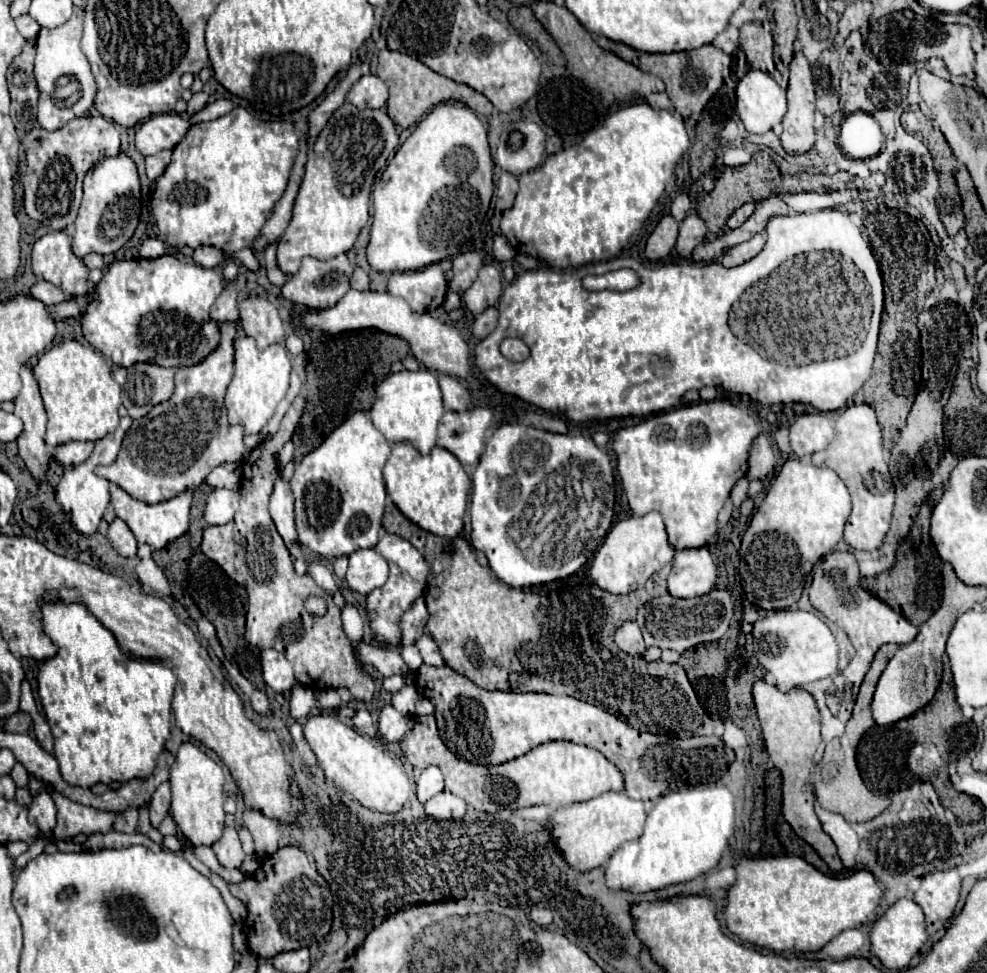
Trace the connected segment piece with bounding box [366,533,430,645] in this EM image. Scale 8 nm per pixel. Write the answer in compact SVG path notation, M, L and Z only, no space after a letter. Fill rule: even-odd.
M382 533L380 541L378 541L378 545L374 549L388 561L390 577L388 577L388 581L380 589L368 593L366 605L368 605L368 611L370 611L370 625L372 625L372 631L376 633L376 639L380 643L384 643L384 645L398 645L400 643L398 619L400 619L400 615L406 609L410 609L410 605L418 597L422 597L422 593L426 589L426 575L428 575L430 567L424 561L424 557L418 553L418 549L410 541L406 541L406 539L398 537L398 535Z

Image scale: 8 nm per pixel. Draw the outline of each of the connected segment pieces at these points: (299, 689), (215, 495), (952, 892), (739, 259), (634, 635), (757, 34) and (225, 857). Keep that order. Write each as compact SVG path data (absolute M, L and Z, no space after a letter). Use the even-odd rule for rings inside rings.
M296 683L296 689L290 691L290 715L292 715L292 719L300 721L300 719L308 717L314 707L316 707L314 691L308 689L306 685Z
M214 489L208 495L204 519L208 525L224 525L232 521L238 509L238 493L230 489Z
M956 867L922 877L920 889L914 893L914 901L924 911L928 935L934 935L950 923L960 897L960 881Z
M754 235L750 241L740 243L740 245L732 247L732 249L728 249L728 251L724 253L724 257L722 257L720 263L722 263L724 267L736 267L736 265L742 265L742 263L750 261L752 257L756 257L756 255L762 251L762 247L764 247L762 235Z
M628 621L620 629L616 629L614 641L620 647L620 651L624 651L628 655L634 655L634 657L640 657L644 653L644 649L646 649L642 633L640 633L640 629L638 629L638 625L634 621Z
M750 21L740 27L740 47L748 57L748 63L752 69L760 69L764 73L770 73L774 67L772 63L772 35L762 27L758 21Z
M226 827L222 839L216 841L212 849L214 849L218 861L220 861L224 867L240 869L240 865L242 865L242 861L244 861L244 851L242 851L242 845L240 845L238 831L236 831L236 829Z

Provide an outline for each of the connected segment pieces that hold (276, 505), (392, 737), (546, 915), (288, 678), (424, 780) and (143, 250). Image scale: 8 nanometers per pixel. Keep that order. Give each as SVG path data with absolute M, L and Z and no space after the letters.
M278 479L274 485L274 493L270 499L270 515L282 539L286 543L298 543L296 521L294 521L294 497L292 497L290 485L282 479Z
M386 705L378 715L378 731L384 735L384 739L388 739L390 743L396 743L408 731L406 717L398 713L392 705Z
M532 907L532 913L530 913L532 921L540 927L548 927L552 923L552 913L548 909L540 909L540 907Z
M276 649L262 651L262 675L264 675L266 685L272 687L276 693L286 693L296 683L290 663Z
M428 767L420 773L418 781L418 801L420 803L426 803L428 799L432 799L434 795L442 793L444 789L444 779L442 779L442 773L438 767Z
M146 239L139 248L139 253L142 258L155 259L169 253L168 244L157 239Z

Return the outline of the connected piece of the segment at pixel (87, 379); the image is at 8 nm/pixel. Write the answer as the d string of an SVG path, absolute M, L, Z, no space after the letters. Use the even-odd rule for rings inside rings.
M64 341L46 351L38 363L34 365L34 377L40 385L42 401L48 415L48 431L46 431L46 445L50 449L70 443L70 441L100 441L118 425L118 407L120 407L120 385L112 379L112 371L106 363L104 355L90 345L82 345L78 341Z

